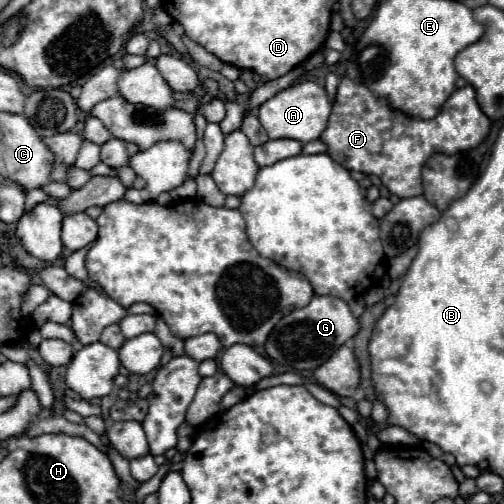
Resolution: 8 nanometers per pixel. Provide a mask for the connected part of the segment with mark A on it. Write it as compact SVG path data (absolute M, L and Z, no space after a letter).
M302 81L302 83L294 83L292 87L280 91L278 95L262 103L258 119L270 139L296 139L300 143L308 143L318 139L324 133L330 117L330 109L332 105L326 97L324 87L312 81Z

